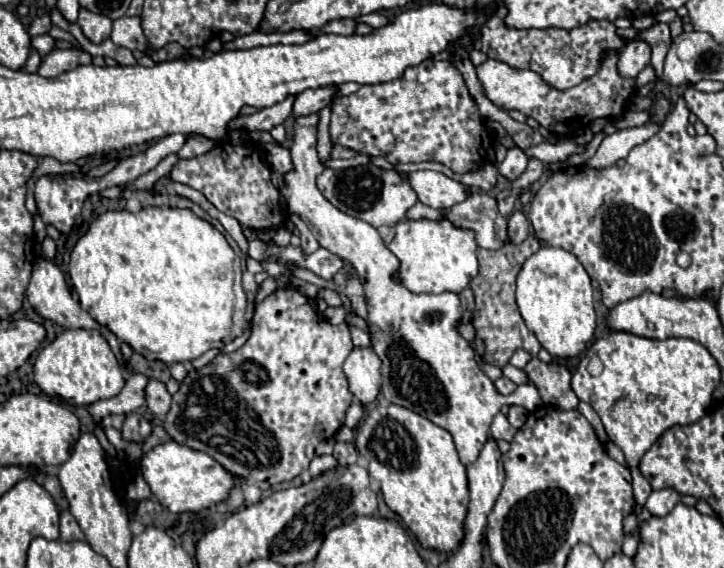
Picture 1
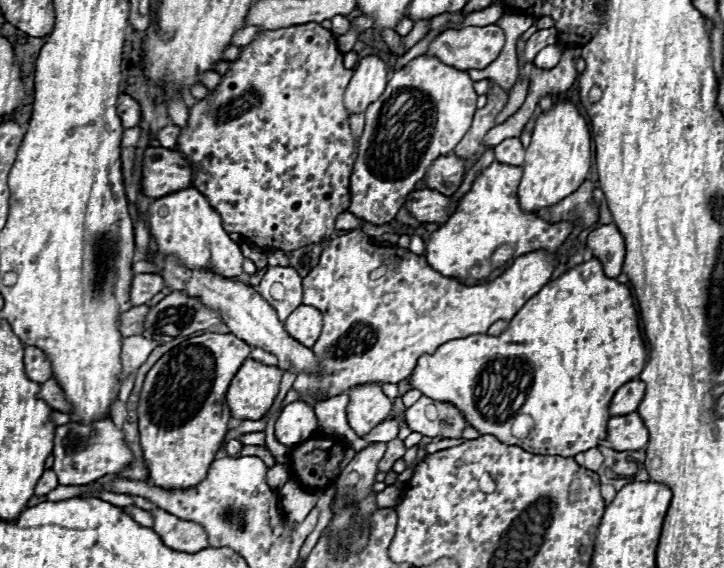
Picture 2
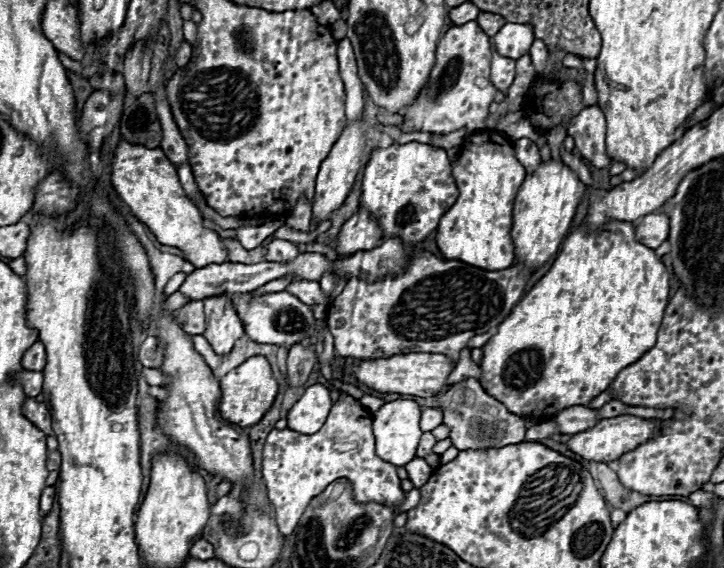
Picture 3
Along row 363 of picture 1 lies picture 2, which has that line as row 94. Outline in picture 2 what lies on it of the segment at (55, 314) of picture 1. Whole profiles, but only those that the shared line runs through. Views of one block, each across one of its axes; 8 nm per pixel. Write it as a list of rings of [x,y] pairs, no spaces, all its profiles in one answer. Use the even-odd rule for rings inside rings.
[[[120,94],[118,96],[118,116],[122,120],[124,128],[132,128],[138,124],[140,120],[140,106],[134,98],[130,98],[128,94]]]

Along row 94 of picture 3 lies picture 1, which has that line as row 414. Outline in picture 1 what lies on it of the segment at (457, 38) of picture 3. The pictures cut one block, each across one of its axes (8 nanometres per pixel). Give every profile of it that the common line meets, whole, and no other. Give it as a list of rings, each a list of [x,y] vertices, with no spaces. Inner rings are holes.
[[[318,114],[298,116],[294,120],[294,148],[290,148],[294,170],[286,174],[286,186],[280,190],[280,204],[288,212],[296,212],[308,224],[318,244],[348,260],[364,280],[362,286],[368,308],[366,324],[372,350],[382,360],[380,372],[384,398],[448,430],[462,464],[472,464],[488,438],[492,418],[504,404],[518,404],[526,410],[534,410],[542,404],[542,398],[532,384],[520,384],[510,396],[498,394],[492,380],[478,368],[472,344],[458,332],[462,316],[458,294],[412,294],[400,280],[396,280],[400,260],[386,248],[378,230],[368,222],[340,212],[320,194],[316,178],[322,174],[324,166],[316,152],[316,126]]]

